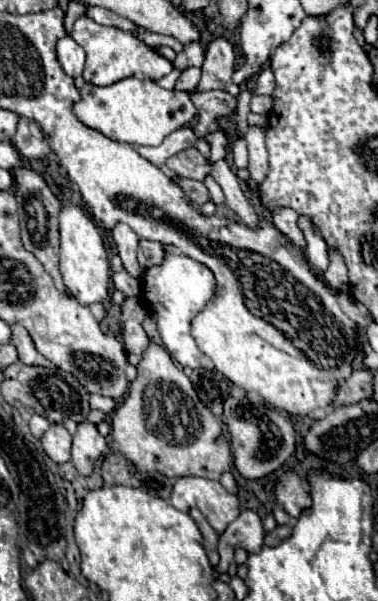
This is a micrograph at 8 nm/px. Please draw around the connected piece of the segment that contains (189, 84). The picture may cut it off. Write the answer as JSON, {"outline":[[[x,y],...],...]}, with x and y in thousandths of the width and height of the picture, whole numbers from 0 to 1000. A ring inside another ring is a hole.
{"outline":[[[495,113],[489,120],[479,120],[479,126],[474,126],[468,140],[463,140],[463,150],[500,150],[500,153],[511,153],[521,136],[526,136],[526,130],[532,130],[532,116],[526,113]]]}

